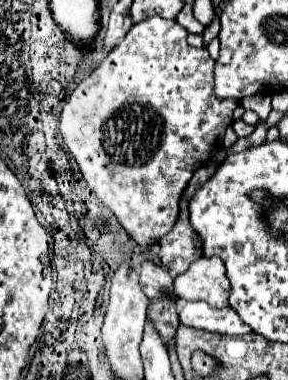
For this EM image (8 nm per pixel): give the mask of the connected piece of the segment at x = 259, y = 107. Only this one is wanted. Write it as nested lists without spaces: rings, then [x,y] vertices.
[[[259,93],[245,97],[240,103],[245,110],[255,111],[261,120],[266,120],[272,111],[271,95],[269,93]]]

